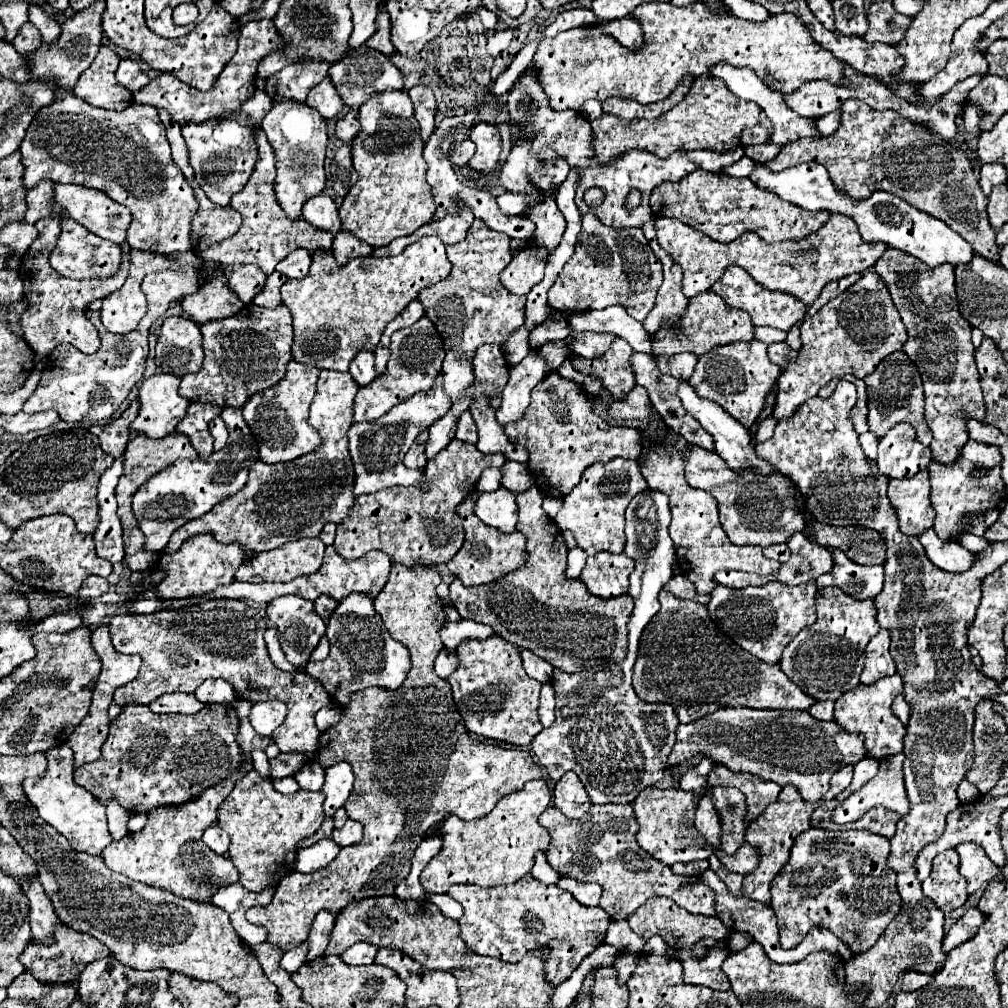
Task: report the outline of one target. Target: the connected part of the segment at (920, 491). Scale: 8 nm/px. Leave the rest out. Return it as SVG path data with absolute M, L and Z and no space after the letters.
M918 471L914 477L890 479L888 499L898 511L902 533L920 535L928 527L932 527L934 509L930 505L928 471Z

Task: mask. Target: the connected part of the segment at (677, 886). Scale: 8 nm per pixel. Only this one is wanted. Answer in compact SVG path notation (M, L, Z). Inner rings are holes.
M550 805L542 815L540 815L542 827L546 827L552 835L550 847L546 851L548 863L560 873L568 875L580 881L594 881L602 885L604 893L600 897L600 907L610 915L612 921L622 921L628 915L632 915L646 899L650 897L670 897L676 905L686 909L688 913L700 913L700 915L714 915L714 893L698 877L686 877L686 875L676 875L670 871L668 865L662 865L660 861L654 861L640 845L636 843L636 817L632 805L592 805L586 817L582 819L568 819L562 815L562 811L554 805Z

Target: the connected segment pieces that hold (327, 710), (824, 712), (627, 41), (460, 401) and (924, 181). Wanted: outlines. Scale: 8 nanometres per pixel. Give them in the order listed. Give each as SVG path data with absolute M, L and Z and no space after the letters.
M328 705L328 707L322 707L315 715L315 723L318 730L322 733L326 729L332 727L340 717L340 707L338 705Z
M816 701L816 705L812 705L808 709L808 713L820 721L832 721L834 719L834 711L832 711L834 703L832 701Z
M632 17L616 19L616 21L596 21L602 25L602 31L614 35L624 47L638 49L642 45L642 29Z
M476 219L468 229L466 237L454 245L446 245L448 259L452 263L450 275L418 293L418 301L426 309L426 317L438 329L446 359L442 365L442 379L444 379L444 393L452 399L450 409L430 425L430 439L426 443L426 457L434 457L440 449L454 439L456 423L462 411L468 411L474 399L466 393L474 385L474 357L478 347L486 343L502 345L518 327L526 323L526 297L512 295L500 283L500 271L510 263L512 249L510 237L506 233L490 229L482 219Z
M850 101L848 109L840 107L840 127L832 135L786 143L774 159L766 161L766 167L778 173L806 161L822 163L832 183L840 191L850 193L850 197L866 199L878 189L898 195L912 207L942 219L960 233L978 255L998 261L1000 249L994 241L996 231L990 227L986 213L988 199L974 177L970 159L962 149L938 137L938 133L930 133L928 127L916 125L890 109L876 111L862 101Z

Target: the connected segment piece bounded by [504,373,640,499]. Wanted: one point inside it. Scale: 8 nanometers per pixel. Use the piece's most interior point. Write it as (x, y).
(563, 435)

